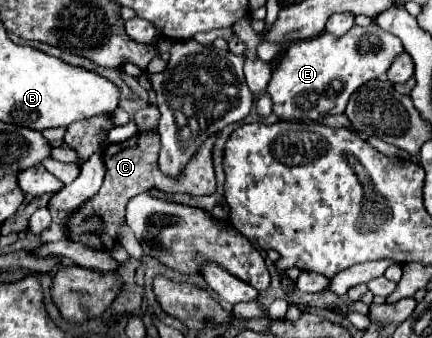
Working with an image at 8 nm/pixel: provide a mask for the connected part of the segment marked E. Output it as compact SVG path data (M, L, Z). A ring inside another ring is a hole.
M371 24L367 28L353 26L347 34L335 38L333 34L319 34L311 40L301 40L289 44L285 50L279 66L273 70L273 76L267 84L267 94L273 100L273 114L279 120L321 120L323 116L335 116L343 114L345 106L349 102L349 96L365 82L379 78L387 72L391 62L397 54L403 52L403 46L397 36L391 36L389 32L381 30L377 24Z

